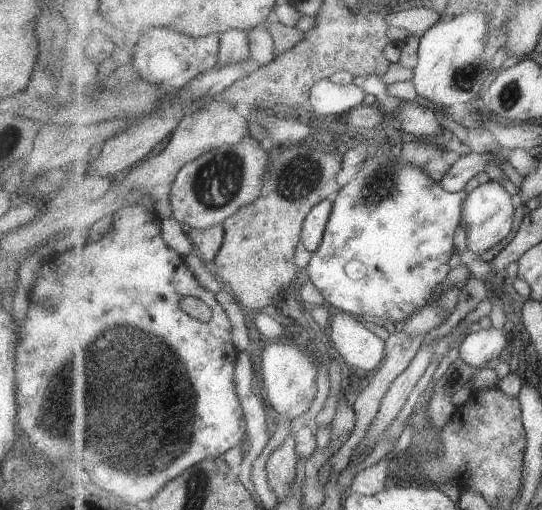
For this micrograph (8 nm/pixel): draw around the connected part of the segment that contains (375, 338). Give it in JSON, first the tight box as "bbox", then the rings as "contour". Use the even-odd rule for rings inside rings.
{"bbox":[327,311,386,372],"contour":[[[343,311],[332,318],[327,332],[328,340],[354,369],[371,372],[386,360],[386,341],[352,313]]]}

